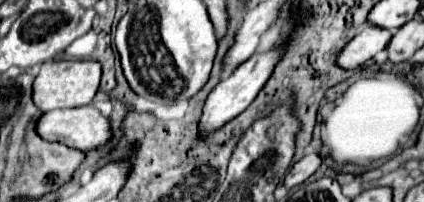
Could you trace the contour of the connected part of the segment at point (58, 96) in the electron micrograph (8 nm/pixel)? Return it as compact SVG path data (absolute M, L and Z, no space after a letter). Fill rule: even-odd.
M48 61L42 65L34 81L34 103L42 111L84 107L88 105L100 85L100 63L98 61Z

